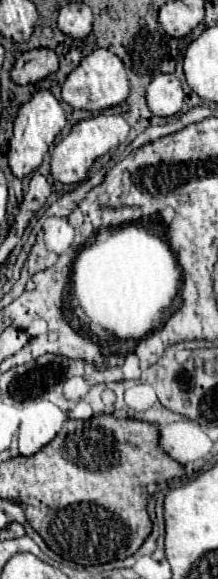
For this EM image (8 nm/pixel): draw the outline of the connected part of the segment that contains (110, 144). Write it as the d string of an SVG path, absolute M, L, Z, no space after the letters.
M98 114L88 120L80 120L78 124L72 126L70 134L56 144L56 148L52 152L54 180L58 180L62 184L76 184L76 182L84 180L84 176L90 170L90 166L94 164L94 160L100 158L102 154L106 154L108 150L116 148L118 144L122 144L126 138L128 138L128 122L120 114Z

